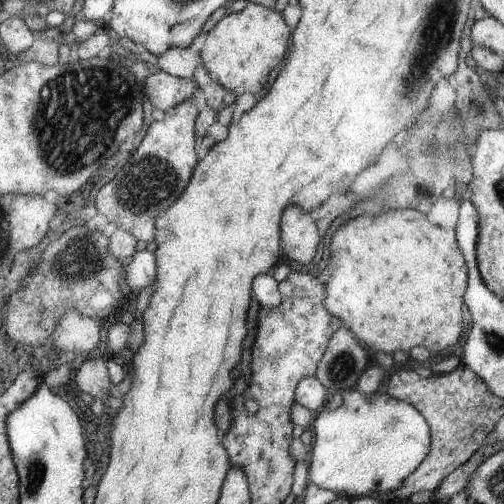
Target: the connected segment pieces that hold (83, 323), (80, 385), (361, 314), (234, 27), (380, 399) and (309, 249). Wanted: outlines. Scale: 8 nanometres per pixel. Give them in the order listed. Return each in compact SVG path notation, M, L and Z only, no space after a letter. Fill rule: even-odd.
M69 309L62 314L52 333L59 352L86 354L99 342L99 322Z
M92 358L85 360L75 373L75 384L80 392L101 398L103 406L111 396L107 389L113 384L109 383L105 358Z
M389 209L384 213L371 212L359 215L353 219L348 219L342 227L338 228L332 236L333 241L333 258L329 263L330 275L324 284L324 307L328 309L334 317L337 317L367 348L374 353L385 352L385 354L393 354L396 350L401 352L409 352L413 346L423 346L428 352L434 352L447 348L449 344L455 344L459 340L461 334L461 296L465 290L465 282L467 282L467 268L465 268L464 257L462 252L457 250L456 232L452 229L443 230L443 228L433 225L427 221L425 214L417 212L413 209Z
M249 2L240 11L226 12L206 32L198 55L204 69L210 76L215 76L222 88L235 96L259 94L259 88L267 82L267 74L281 62L288 38L289 30L281 14Z
M355 388L340 392L341 405L335 410L322 406L313 420L312 445L307 460L306 482L315 483L319 488L343 494L348 498L365 494L393 492L420 466L431 450L430 428L421 413L413 405L397 400L387 393L365 394Z
M292 205L281 215L281 250L288 260L307 264L319 244L319 232L308 212Z

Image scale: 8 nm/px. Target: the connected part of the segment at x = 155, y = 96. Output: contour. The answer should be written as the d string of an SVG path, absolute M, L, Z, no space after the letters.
M153 71L145 77L147 102L164 113L168 108L188 99L197 90L194 81L185 80L165 71Z

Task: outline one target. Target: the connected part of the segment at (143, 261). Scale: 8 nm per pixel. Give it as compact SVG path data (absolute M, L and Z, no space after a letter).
M146 250L135 251L124 266L124 282L129 290L140 291L153 282L155 272L155 255Z

